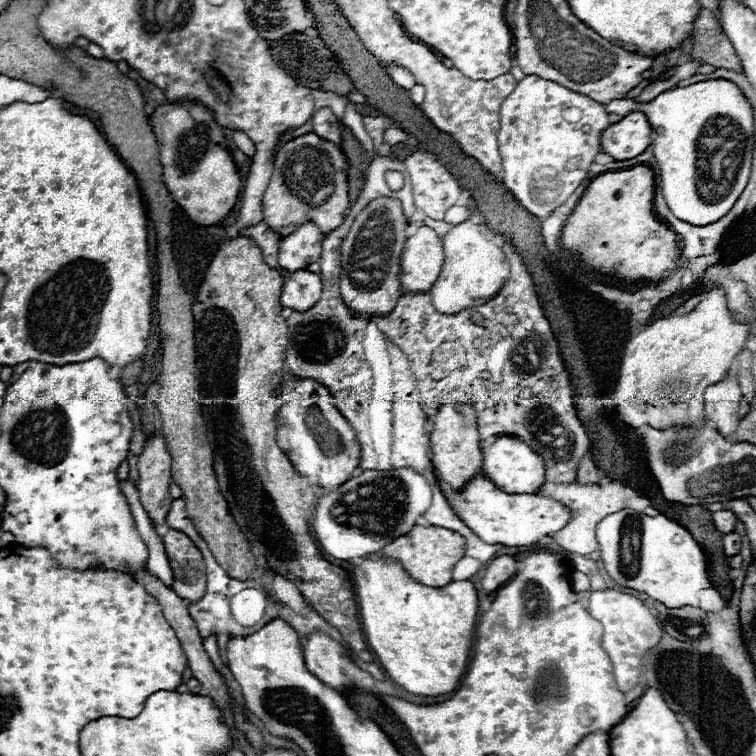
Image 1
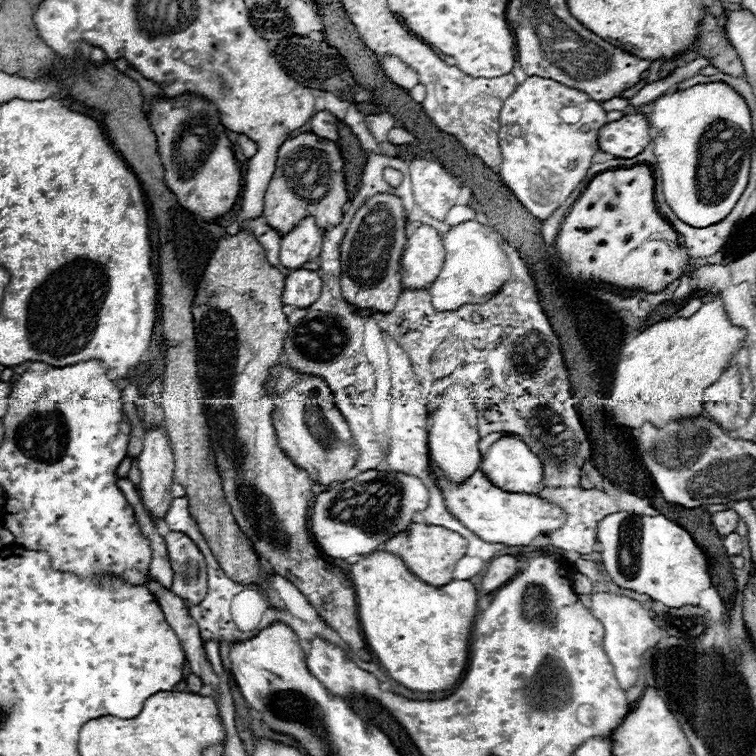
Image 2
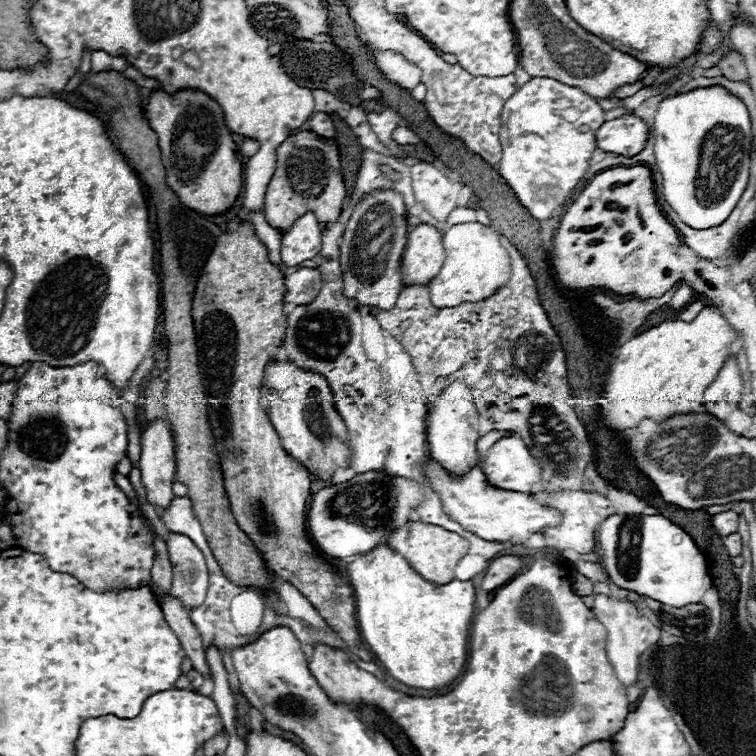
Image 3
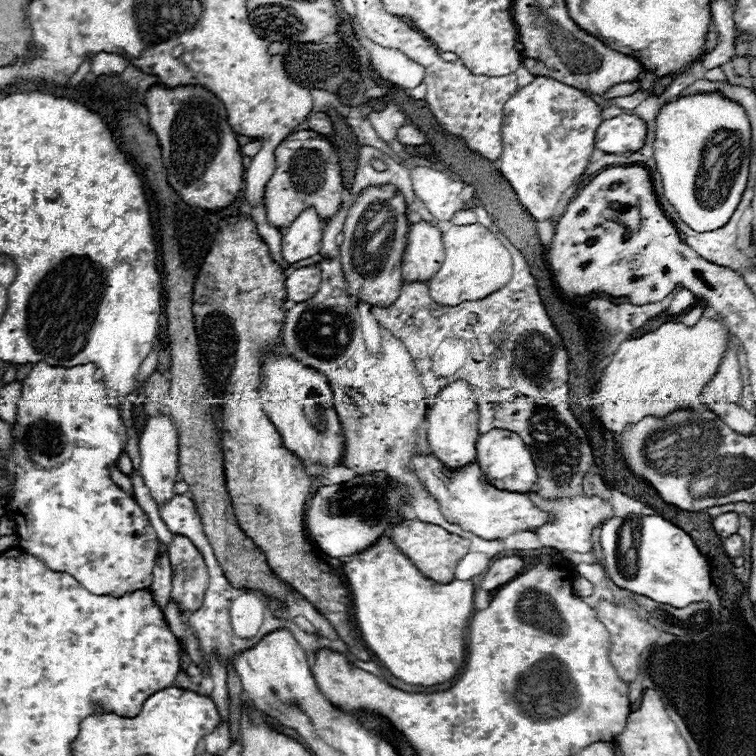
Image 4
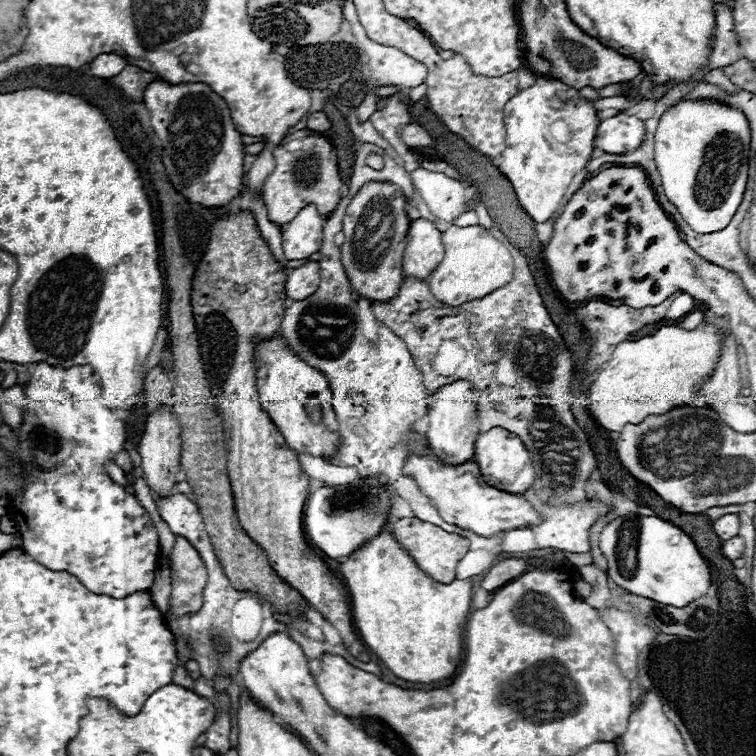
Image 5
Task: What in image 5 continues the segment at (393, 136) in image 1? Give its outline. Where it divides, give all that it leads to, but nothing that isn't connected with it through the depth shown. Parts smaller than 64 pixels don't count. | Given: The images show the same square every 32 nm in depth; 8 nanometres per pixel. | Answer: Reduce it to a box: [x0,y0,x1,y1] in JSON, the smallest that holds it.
[400,124,434,148]

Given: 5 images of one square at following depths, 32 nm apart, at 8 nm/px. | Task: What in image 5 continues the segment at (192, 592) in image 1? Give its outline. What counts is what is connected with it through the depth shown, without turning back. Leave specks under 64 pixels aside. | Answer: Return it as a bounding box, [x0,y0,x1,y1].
[170,536,206,616]

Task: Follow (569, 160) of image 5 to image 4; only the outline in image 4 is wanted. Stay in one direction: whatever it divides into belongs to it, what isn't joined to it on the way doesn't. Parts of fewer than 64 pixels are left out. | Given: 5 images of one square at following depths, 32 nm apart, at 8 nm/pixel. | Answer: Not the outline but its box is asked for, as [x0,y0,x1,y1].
[498,76,604,220]

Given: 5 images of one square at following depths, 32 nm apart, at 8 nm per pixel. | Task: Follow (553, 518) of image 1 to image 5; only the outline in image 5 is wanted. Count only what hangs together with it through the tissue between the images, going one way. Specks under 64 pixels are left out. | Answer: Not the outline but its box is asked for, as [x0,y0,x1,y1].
[404,434,542,538]

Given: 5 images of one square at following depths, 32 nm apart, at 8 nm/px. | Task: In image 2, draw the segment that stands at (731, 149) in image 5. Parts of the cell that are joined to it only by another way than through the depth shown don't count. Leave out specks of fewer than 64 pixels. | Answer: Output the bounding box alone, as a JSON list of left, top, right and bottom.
[650,82,754,228]

